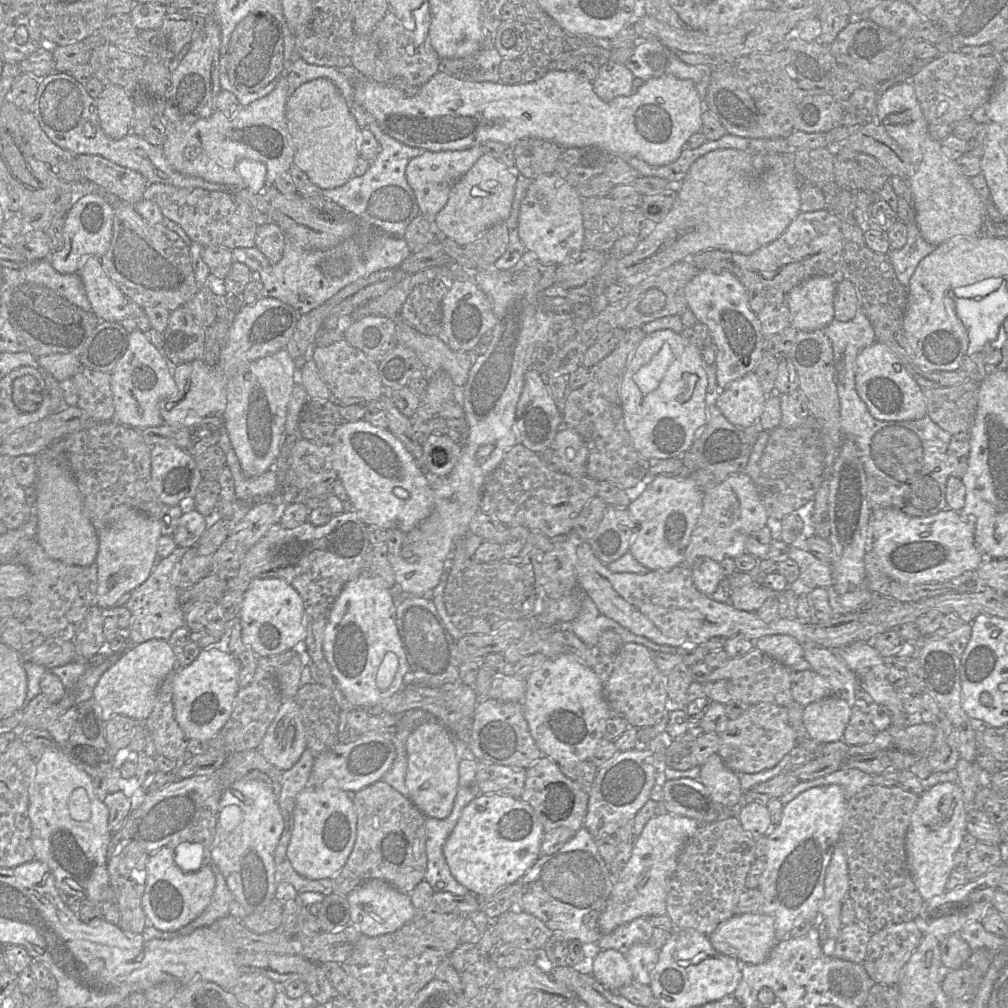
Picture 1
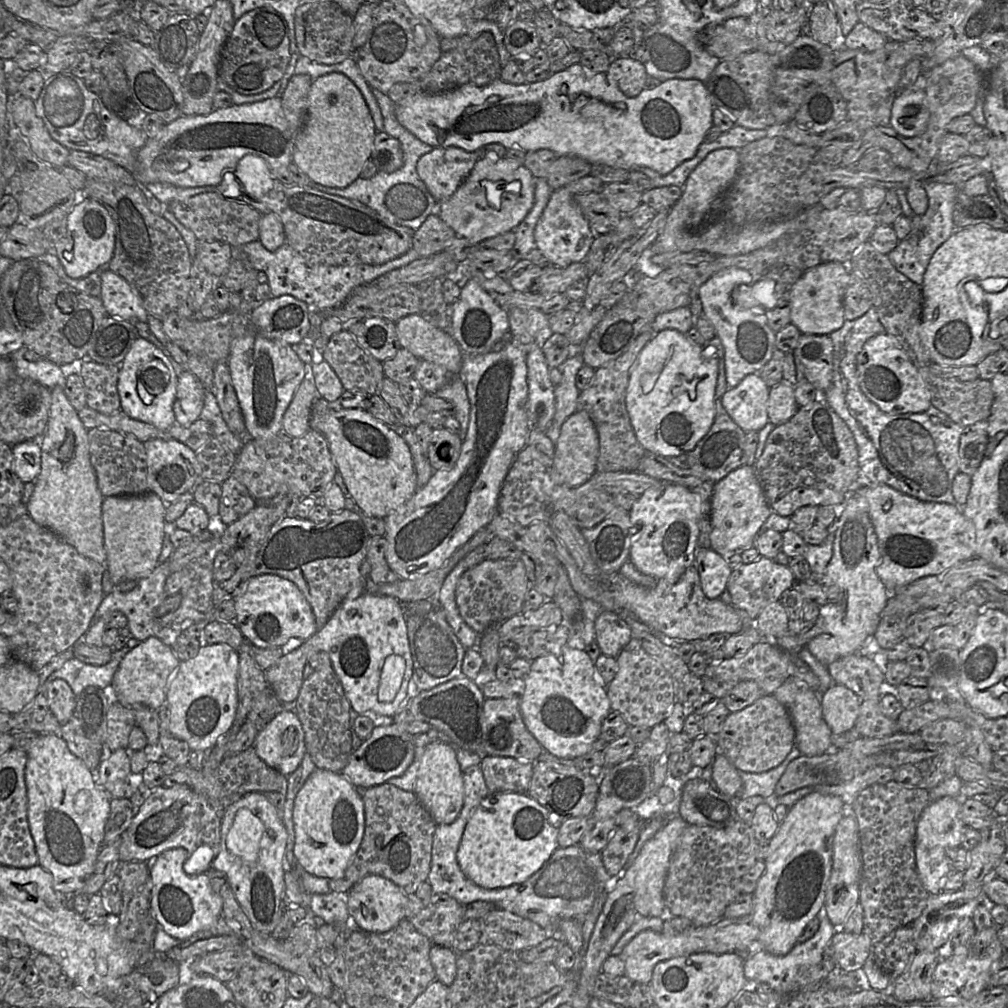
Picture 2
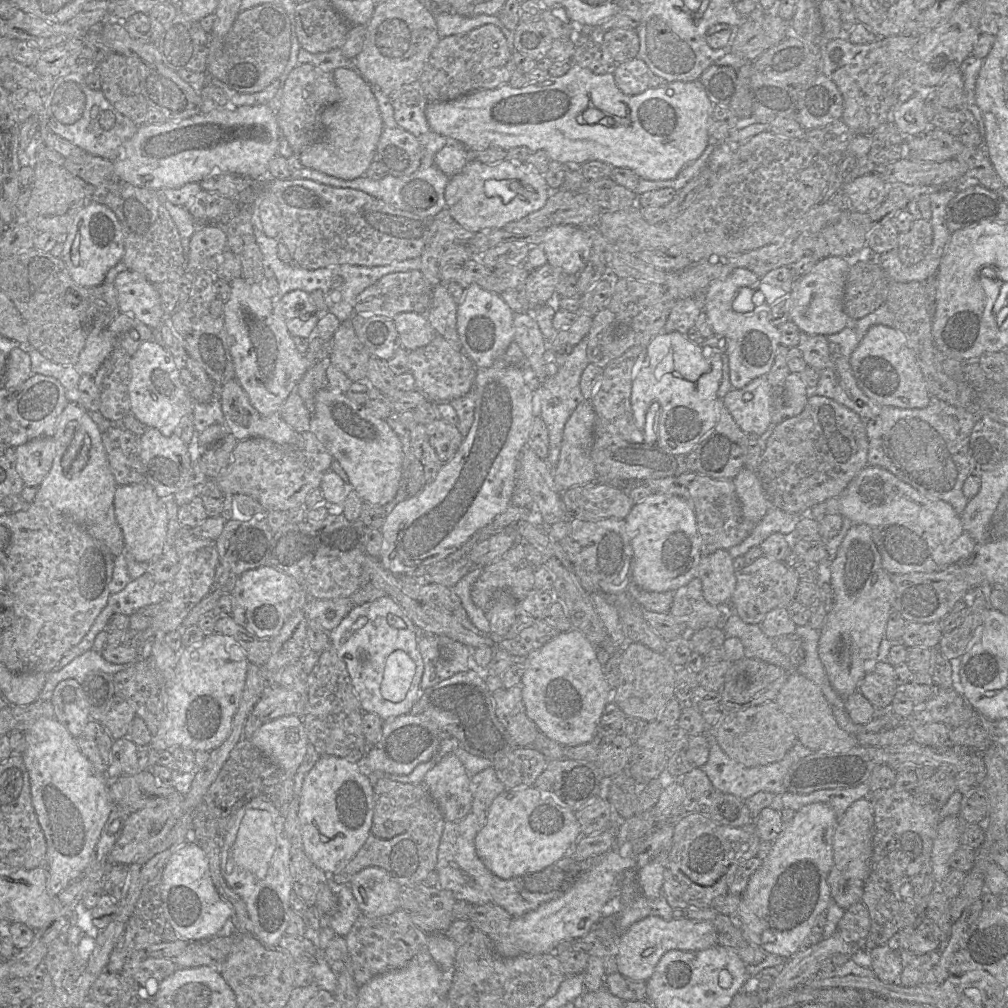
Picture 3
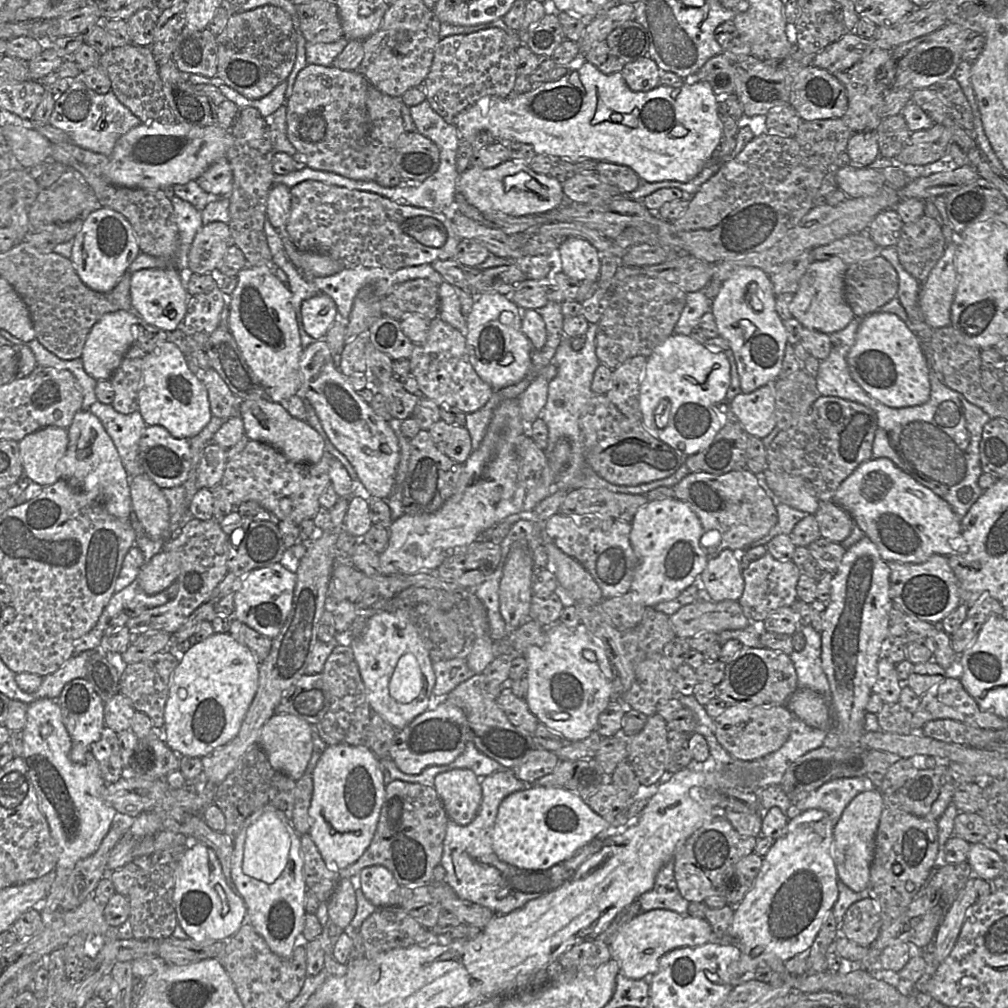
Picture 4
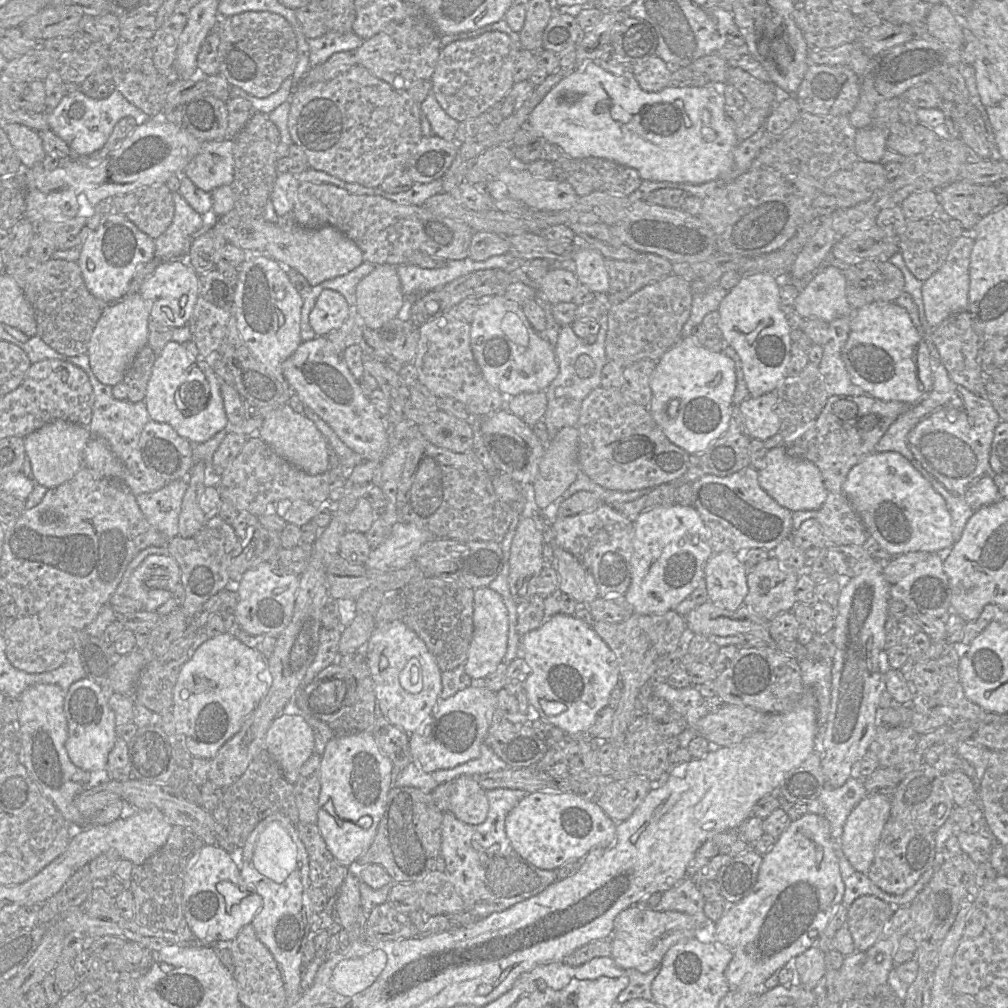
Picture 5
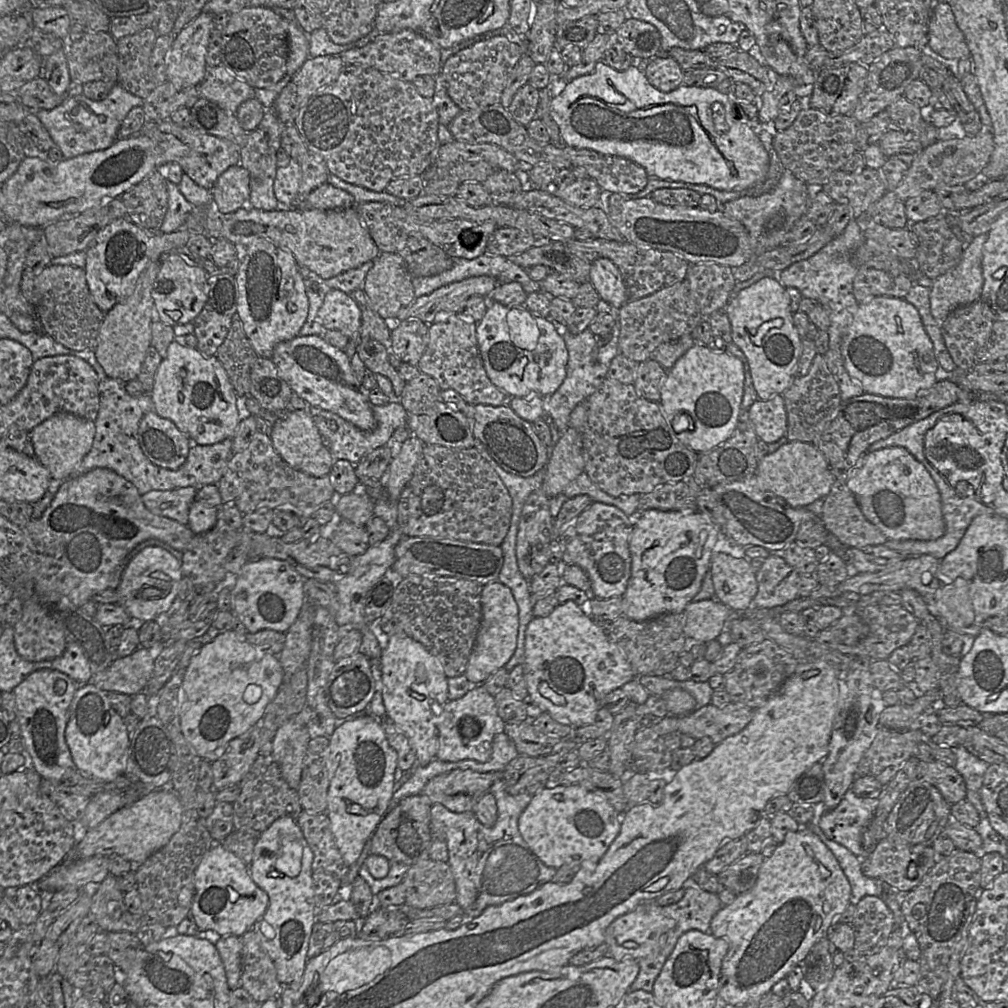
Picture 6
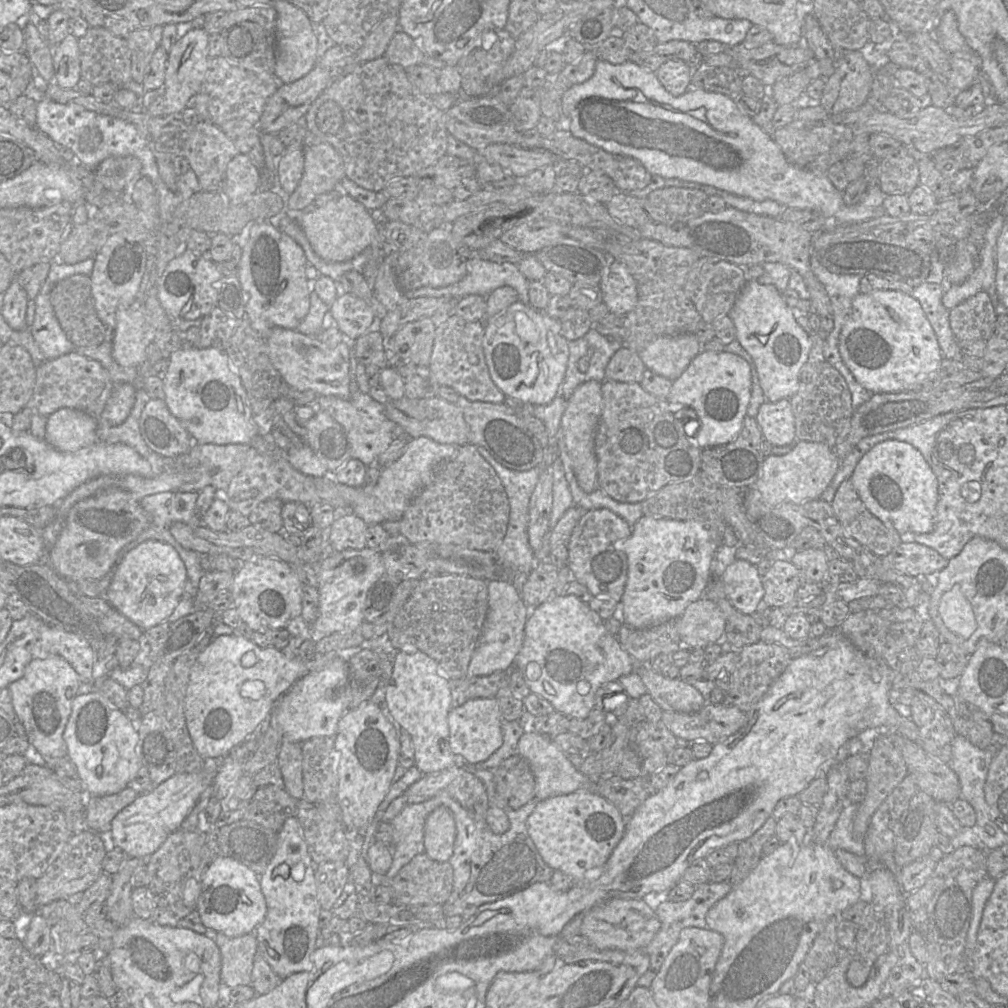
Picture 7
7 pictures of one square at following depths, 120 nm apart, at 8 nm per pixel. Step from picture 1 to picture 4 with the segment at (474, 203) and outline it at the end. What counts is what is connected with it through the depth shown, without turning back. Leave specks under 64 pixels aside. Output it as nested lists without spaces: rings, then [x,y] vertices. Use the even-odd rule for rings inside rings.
[[[509,159],[493,168],[471,165],[460,173],[457,192],[482,212],[503,212],[512,216],[542,214],[565,201],[562,183],[547,174],[534,172],[527,164]]]

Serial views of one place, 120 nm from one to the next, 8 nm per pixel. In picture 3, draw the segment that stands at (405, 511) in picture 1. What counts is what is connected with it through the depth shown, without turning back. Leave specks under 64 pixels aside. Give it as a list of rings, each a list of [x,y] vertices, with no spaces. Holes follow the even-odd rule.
[[[323,388],[315,395],[316,409],[310,431],[326,446],[346,472],[357,495],[373,505],[385,506],[394,499],[402,478],[402,445],[384,419],[364,405],[350,400],[338,389]]]

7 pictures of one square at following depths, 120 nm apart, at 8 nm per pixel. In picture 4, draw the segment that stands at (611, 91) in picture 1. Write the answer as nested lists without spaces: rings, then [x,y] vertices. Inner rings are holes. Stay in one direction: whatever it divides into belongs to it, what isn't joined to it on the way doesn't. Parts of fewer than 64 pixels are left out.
[[[643,57],[625,64],[621,74],[632,91],[647,92],[660,85],[659,71],[653,59]]]

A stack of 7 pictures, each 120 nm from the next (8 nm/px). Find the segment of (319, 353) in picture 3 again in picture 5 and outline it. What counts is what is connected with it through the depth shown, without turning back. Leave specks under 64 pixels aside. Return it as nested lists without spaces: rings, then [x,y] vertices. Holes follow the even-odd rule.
[[[247,254],[238,268],[232,313],[243,343],[268,371],[282,373],[283,362],[301,344],[302,305],[303,300],[282,264],[264,254]]]

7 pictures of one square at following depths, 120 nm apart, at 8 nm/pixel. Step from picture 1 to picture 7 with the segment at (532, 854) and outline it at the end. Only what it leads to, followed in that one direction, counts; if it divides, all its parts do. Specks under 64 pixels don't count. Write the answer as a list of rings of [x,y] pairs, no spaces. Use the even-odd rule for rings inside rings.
[[[579,789],[566,795],[558,795],[558,796],[553,796],[544,800],[540,800],[537,803],[533,812],[527,818],[526,826],[527,826],[527,831],[529,833],[529,836],[531,837],[533,843],[535,844],[537,851],[539,852],[544,862],[550,868],[552,868],[554,871],[561,871],[567,874],[574,880],[574,882],[585,882],[585,873],[588,870],[590,870],[591,868],[602,868],[605,865],[612,851],[622,839],[625,833],[626,823],[627,823],[626,818],[624,818],[621,815],[619,810],[610,801],[608,801],[607,799],[605,799],[604,797],[602,797],[596,792],[591,792],[585,789]]]

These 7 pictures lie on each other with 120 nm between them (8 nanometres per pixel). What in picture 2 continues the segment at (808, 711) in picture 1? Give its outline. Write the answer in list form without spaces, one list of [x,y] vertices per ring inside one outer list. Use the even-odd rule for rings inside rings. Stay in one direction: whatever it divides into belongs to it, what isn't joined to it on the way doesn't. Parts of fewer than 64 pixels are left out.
[[[833,684],[820,695],[823,718],[832,734],[843,734],[855,725],[863,701],[852,690]]]

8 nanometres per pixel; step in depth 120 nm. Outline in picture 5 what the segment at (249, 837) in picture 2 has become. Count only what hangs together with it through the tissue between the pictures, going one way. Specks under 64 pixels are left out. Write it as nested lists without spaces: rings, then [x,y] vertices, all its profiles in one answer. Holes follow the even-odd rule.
[[[279,822],[270,823],[259,835],[252,861],[258,872],[277,883],[296,868],[297,847]]]

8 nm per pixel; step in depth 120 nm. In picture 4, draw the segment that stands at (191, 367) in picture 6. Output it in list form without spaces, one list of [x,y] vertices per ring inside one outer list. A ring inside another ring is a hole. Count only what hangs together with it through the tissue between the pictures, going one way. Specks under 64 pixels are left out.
[[[168,340],[144,357],[138,404],[138,411],[147,426],[160,425],[174,438],[191,439],[200,433],[213,416],[205,385],[190,370],[187,357],[179,347]]]

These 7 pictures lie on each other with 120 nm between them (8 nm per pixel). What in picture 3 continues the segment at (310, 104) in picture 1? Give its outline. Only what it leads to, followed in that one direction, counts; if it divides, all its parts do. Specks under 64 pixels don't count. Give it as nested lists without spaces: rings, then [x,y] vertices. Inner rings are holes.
[[[338,68],[333,72],[339,89],[339,100],[326,107],[320,115],[322,134],[319,140],[299,154],[304,167],[343,180],[364,176],[375,154],[383,129],[377,100],[368,82],[352,68]]]

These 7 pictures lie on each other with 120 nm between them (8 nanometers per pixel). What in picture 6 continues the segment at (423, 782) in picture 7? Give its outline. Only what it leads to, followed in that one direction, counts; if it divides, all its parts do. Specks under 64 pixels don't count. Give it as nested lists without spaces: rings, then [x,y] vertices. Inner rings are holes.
[[[455,769],[429,780],[421,795],[428,797],[432,804],[442,804],[452,812],[472,812],[474,805],[489,792],[497,779],[502,779],[502,772]]]

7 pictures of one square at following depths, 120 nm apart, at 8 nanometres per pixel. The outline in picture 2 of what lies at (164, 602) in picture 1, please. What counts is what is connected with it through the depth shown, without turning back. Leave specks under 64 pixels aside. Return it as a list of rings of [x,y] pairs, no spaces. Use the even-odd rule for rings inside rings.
[[[168,561],[159,563],[148,576],[139,579],[138,583],[131,591],[113,591],[112,593],[105,594],[96,612],[95,618],[107,618],[112,611],[121,611],[128,619],[127,628],[130,630],[133,638],[142,642],[149,637],[156,637],[172,648],[181,630],[175,630],[171,626],[163,627],[157,622],[155,617],[157,608],[167,598],[165,593],[165,581],[170,574],[171,571]]]

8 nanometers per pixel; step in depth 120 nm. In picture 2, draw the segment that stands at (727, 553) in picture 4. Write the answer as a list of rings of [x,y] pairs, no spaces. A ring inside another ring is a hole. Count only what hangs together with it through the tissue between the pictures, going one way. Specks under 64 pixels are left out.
[[[698,548],[693,566],[696,568],[702,591],[708,599],[719,599],[726,590],[731,572],[728,558],[711,548]]]

